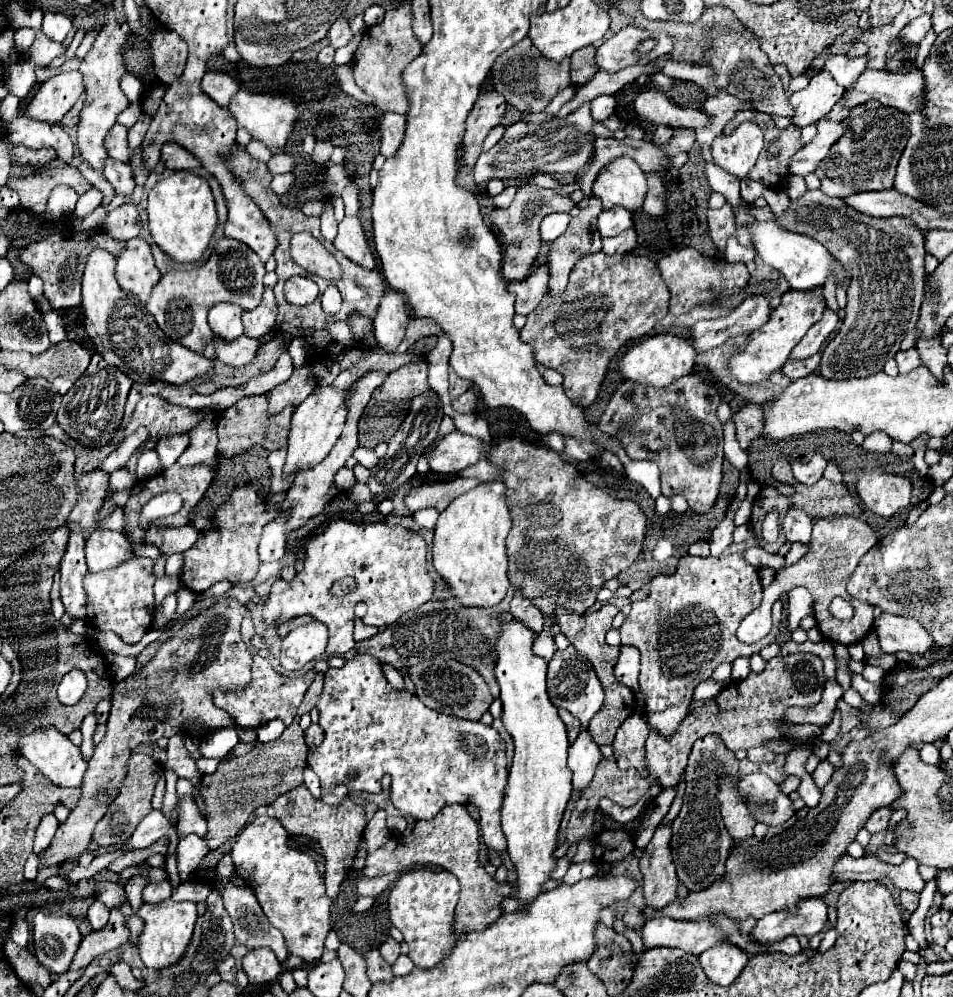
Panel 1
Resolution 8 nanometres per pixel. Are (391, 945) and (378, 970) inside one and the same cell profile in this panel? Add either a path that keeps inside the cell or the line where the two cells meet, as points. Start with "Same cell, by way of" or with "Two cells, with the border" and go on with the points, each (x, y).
Two cells, with the border (378, 949), (381, 952), (383, 959), (387, 963), (389, 963), (389, 965), (392, 966)

